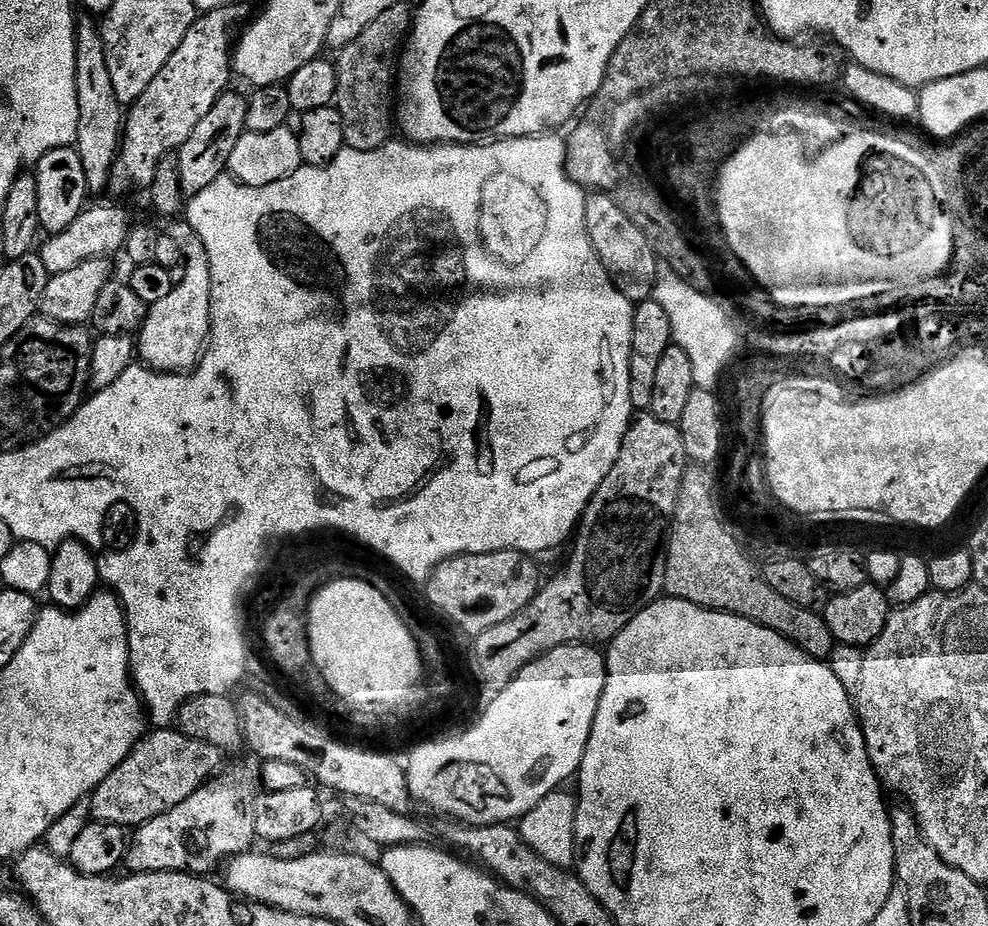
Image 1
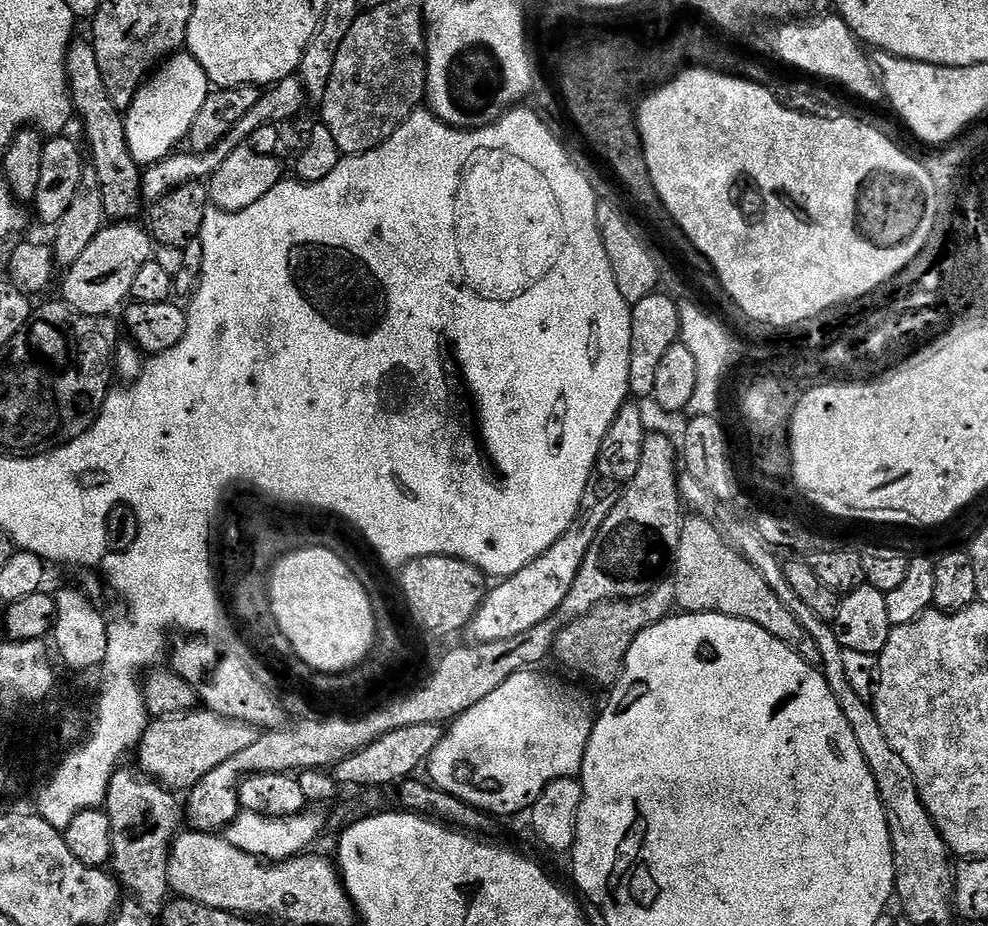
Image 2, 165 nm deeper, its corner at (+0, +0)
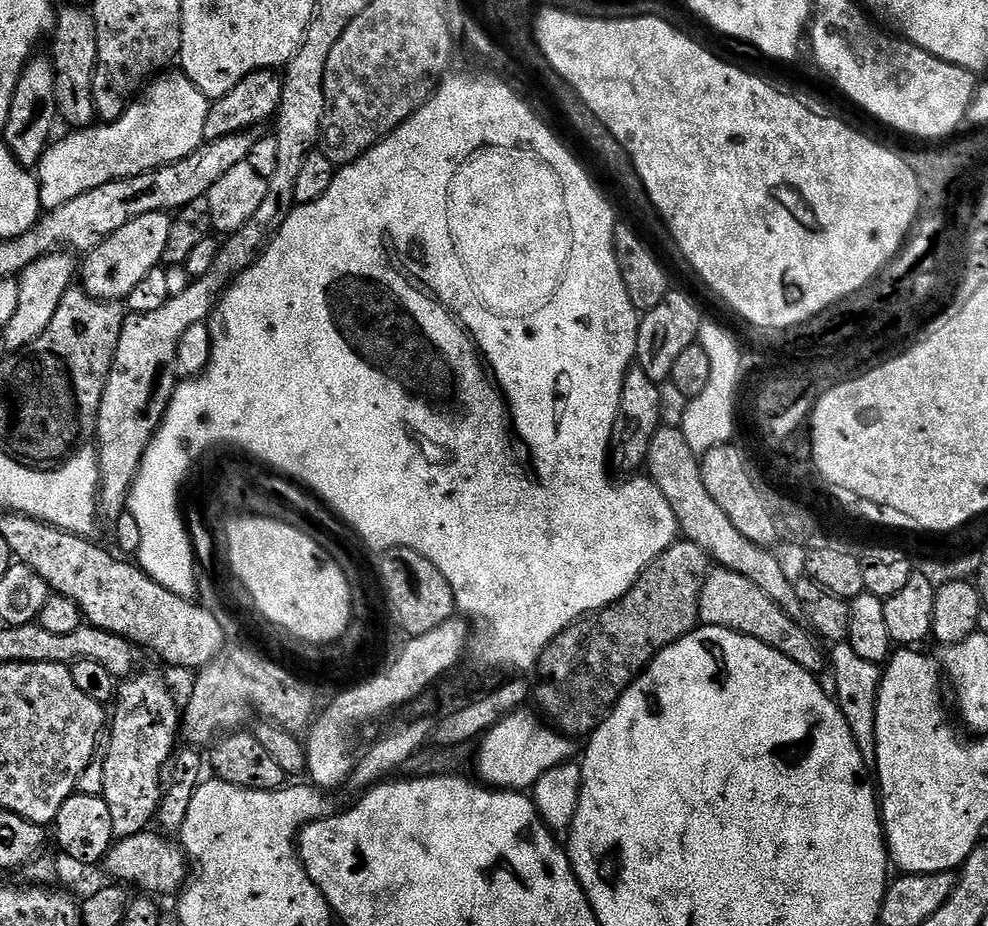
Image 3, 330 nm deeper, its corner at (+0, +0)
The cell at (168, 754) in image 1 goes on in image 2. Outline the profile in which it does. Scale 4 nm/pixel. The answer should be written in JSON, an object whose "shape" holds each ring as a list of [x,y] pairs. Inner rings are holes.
{"shape":[[[193,710],[182,716],[156,718],[148,725],[140,737],[138,757],[139,771],[152,777],[157,784],[163,784],[169,790],[184,788],[191,790],[214,766],[222,766],[226,758],[247,750],[258,735],[257,729],[237,720],[228,720],[207,710]]]}

